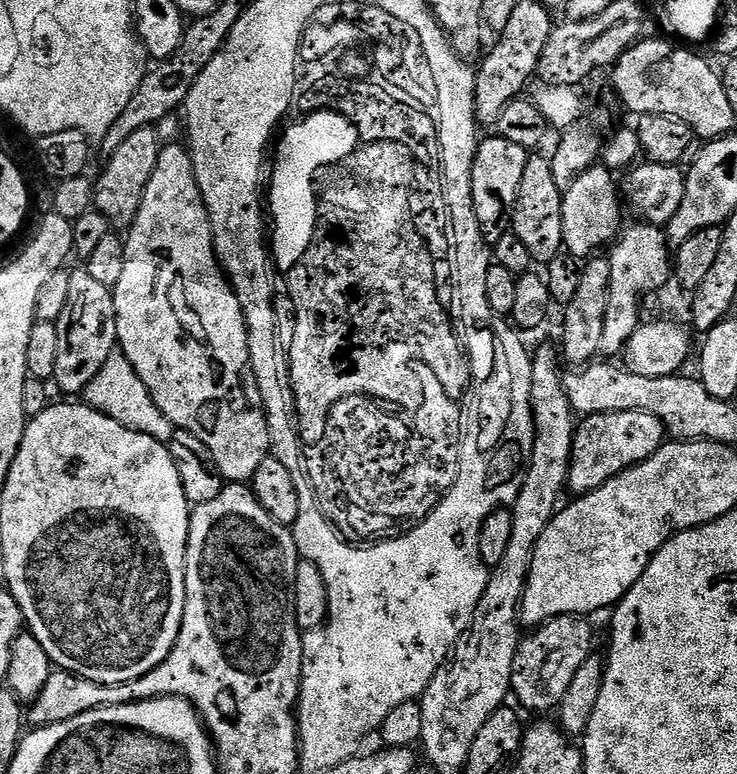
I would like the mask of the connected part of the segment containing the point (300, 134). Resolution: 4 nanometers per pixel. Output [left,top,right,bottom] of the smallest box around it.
[266,120,358,273]

